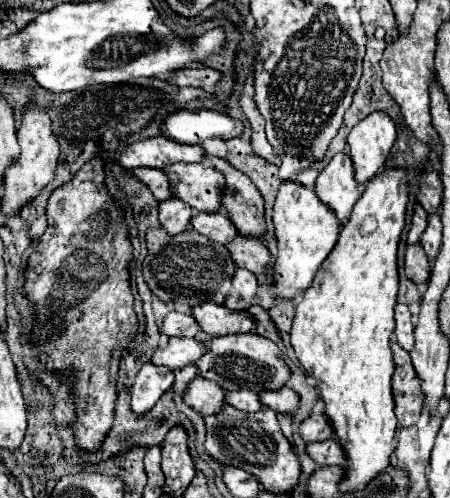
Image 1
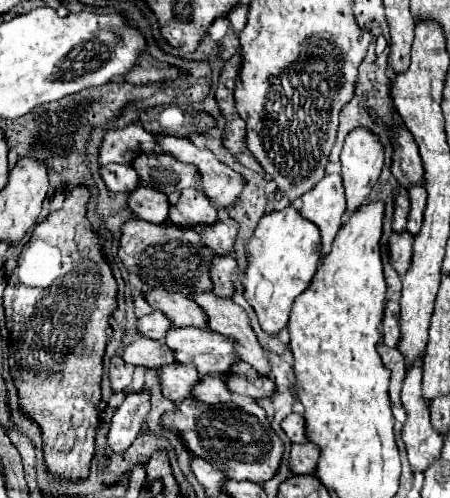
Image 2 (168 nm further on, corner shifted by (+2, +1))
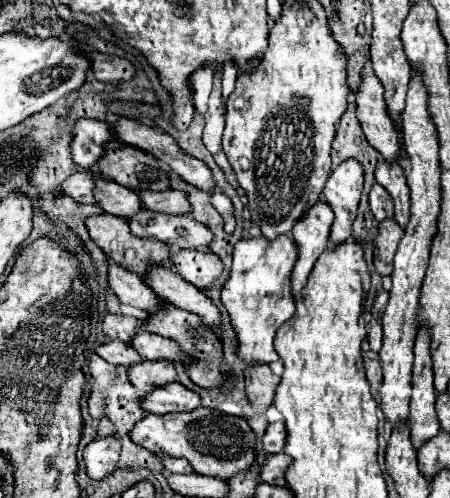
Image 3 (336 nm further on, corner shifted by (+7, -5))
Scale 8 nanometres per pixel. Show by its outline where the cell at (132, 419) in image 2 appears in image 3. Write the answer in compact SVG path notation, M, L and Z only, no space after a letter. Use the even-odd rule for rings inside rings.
M97 437L83 451L85 473L89 479L103 479L115 471L121 443L119 437Z

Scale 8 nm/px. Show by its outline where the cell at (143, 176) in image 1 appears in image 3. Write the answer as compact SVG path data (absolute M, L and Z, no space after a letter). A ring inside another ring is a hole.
M79 171L73 173L71 177L67 177L59 189L55 189L55 195L67 195L77 203L93 203L93 189L95 189L95 181L93 181L93 173L91 171Z

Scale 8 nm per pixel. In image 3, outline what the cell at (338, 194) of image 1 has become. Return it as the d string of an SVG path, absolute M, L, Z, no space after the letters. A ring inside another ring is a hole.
M285 3L281 19L277 19L271 27L269 47L259 67L251 73L243 73L237 77L235 91L227 101L223 151L229 159L231 169L237 175L239 187L247 195L247 209L251 213L251 221L261 227L261 235L265 239L291 235L293 229L293 241L299 251L295 267L291 271L291 291L295 299L299 299L315 261L329 247L329 227L333 223L333 211L327 203L319 201L319 195L331 173L331 141L335 137L337 123L347 109L347 97L351 95L351 89L345 81L345 65L345 51L339 43L333 41L331 31L327 27L327 19L311 13L305 3Z

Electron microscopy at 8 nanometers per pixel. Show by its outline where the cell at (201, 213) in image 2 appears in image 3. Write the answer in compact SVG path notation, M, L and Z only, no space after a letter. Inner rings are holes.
M137 191L145 209L165 215L189 215L189 201L183 191Z

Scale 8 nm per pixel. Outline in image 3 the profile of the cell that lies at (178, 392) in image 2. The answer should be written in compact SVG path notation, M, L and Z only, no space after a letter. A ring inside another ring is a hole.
M141 361L127 369L129 381L137 389L139 395L153 391L153 387L161 387L165 383L175 381L175 367L169 361Z

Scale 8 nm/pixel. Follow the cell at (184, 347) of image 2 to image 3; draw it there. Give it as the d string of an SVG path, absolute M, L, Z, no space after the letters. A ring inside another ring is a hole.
M139 331L131 337L129 345L143 357L143 359L169 359L169 361L189 361L189 357L181 351L181 347L155 333Z

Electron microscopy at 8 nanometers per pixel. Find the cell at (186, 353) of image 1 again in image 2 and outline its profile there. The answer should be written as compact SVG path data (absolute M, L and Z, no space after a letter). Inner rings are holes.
M138 337L132 345L128 345L122 357L126 363L142 365L148 369L160 369L162 365L174 363L174 355L170 353L170 349L166 349L166 345L146 337Z

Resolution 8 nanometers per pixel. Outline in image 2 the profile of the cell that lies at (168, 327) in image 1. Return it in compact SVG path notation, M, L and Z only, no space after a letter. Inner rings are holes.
M154 311L154 313L146 315L146 317L142 317L138 321L138 327L140 327L140 333L144 337L152 337L152 339L158 339L160 343L164 343L166 333L172 329L172 323L164 313Z

